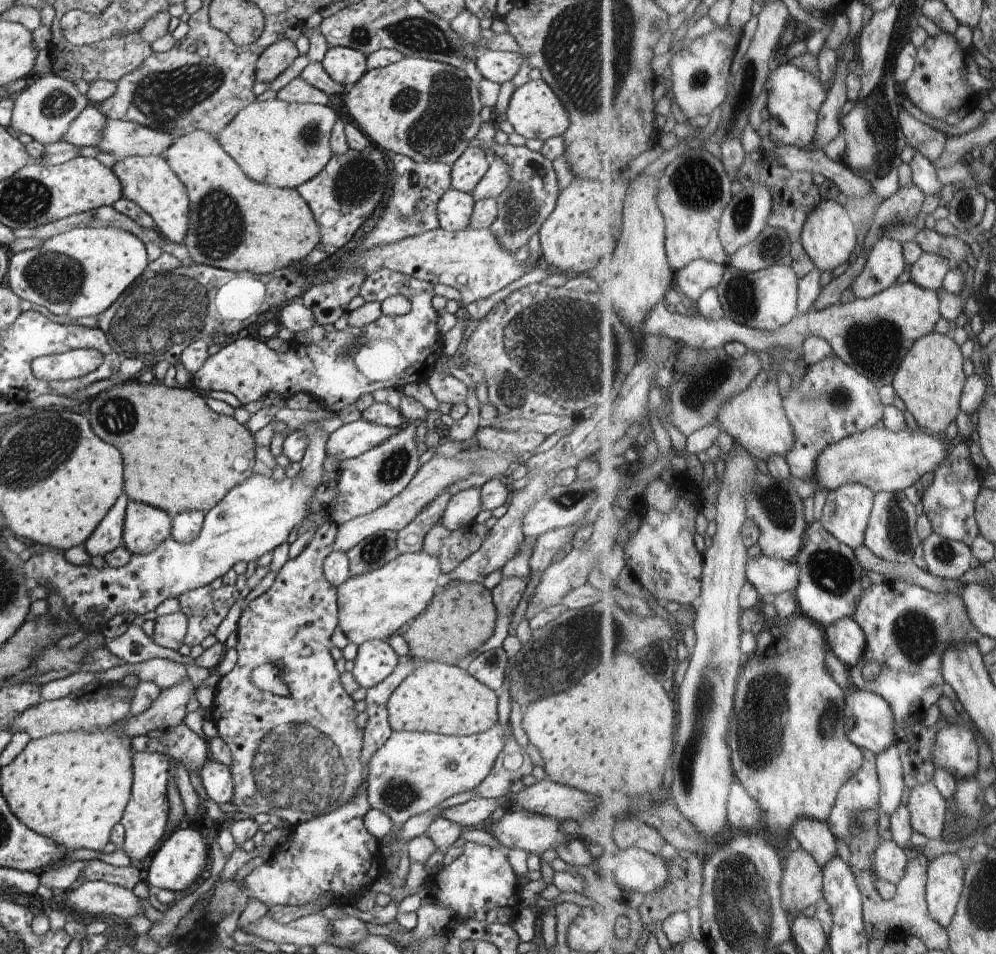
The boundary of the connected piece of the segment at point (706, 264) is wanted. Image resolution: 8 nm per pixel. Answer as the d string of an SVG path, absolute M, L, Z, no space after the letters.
M699 259L678 272L676 283L693 302L697 302L713 288L718 287L725 279L729 266L719 262Z

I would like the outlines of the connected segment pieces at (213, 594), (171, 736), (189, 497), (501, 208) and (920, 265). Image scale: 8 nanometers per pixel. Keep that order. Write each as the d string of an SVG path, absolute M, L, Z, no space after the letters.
M224 584L218 589L206 585L180 594L180 608L187 618L183 644L197 648L208 636L214 636L239 598L240 592L235 586Z
M184 722L174 728L168 727L160 738L148 739L147 736L136 736L130 740L130 750L133 753L148 750L168 754L177 762L180 762L182 758L200 760L208 755L207 741Z
M134 379L118 383L112 388L98 393L89 400L89 403L89 421L94 434L104 440L104 442L115 446L122 455L124 493L126 493L132 501L138 501L164 510L164 512L171 515L172 519L175 515L183 513L184 511L207 513L209 510L212 510L213 506L216 506L217 502L220 502L220 500L226 496L226 493L232 487L244 482L244 480L254 473L256 465L255 438L252 436L250 429L245 423L238 422L233 416L227 416L213 411L212 408L206 404L205 394L199 390L195 390L189 385L168 387L162 384L162 382L142 383L140 380Z
M492 142L490 146L491 149L485 153L493 158L502 158L504 164L508 164L512 170L512 180L508 188L496 196L498 216L490 224L489 229L500 242L500 246L514 255L521 247L528 244L533 235L539 233L544 221L554 212L560 188L552 161L544 158L540 151L532 151L526 145L516 147L509 143Z
M932 252L924 253L910 269L911 281L930 290L940 290L952 269L951 259Z

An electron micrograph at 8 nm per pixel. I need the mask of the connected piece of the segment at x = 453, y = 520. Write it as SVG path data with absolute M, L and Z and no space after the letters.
M468 488L452 496L442 514L440 524L444 524L448 530L460 530L473 524L478 513L482 511L480 490L481 488Z

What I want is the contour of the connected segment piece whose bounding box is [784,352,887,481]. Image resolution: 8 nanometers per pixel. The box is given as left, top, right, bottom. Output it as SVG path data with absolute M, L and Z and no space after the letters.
M835 352L820 362L808 366L802 382L797 387L790 386L790 390L786 392L784 398L784 408L788 411L788 416L796 429L796 444L786 458L792 466L794 476L805 481L816 479L819 458L828 446L878 426L887 413L887 405L882 402L882 396L880 396L880 387L876 386L868 375L856 370L856 367L850 366L845 358Z

